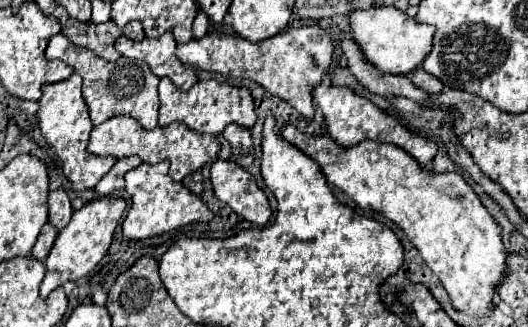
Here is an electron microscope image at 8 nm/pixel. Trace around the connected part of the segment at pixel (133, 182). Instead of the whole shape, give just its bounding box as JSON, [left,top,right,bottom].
[122,161,212,239]

